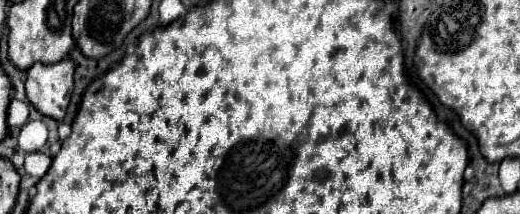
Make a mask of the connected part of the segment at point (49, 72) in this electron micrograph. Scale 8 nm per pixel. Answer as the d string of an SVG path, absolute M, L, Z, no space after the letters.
M57 61L57 65L33 65L25 83L29 103L45 117L61 121L73 91L73 61Z

